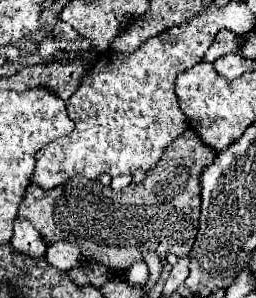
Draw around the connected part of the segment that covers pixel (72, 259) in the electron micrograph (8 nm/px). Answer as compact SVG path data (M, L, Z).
M56 242L56 244L48 246L44 258L48 264L52 264L54 268L58 268L62 272L78 266L82 260L78 248L74 248L72 244L66 244L66 242Z

